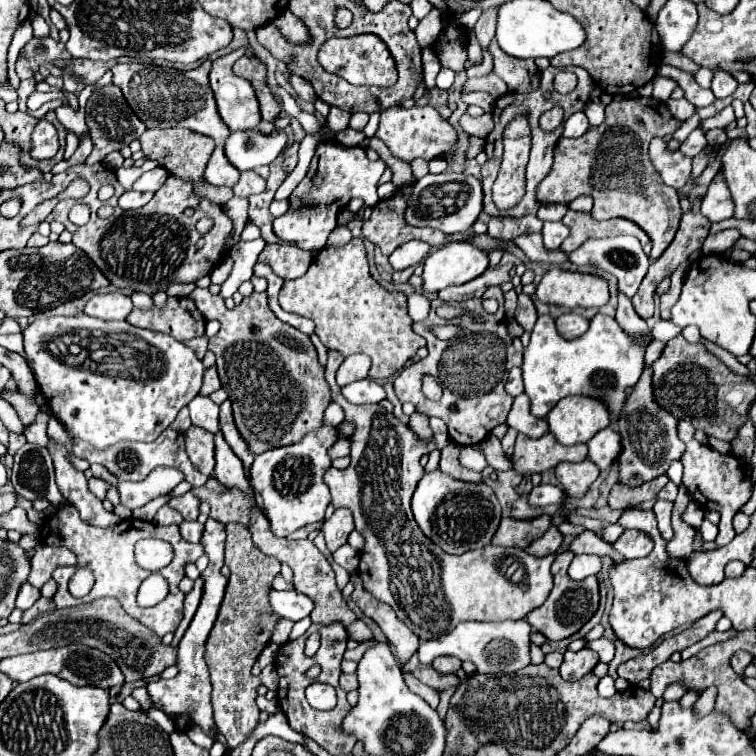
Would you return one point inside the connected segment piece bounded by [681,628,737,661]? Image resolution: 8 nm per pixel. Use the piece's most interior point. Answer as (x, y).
(715, 636)

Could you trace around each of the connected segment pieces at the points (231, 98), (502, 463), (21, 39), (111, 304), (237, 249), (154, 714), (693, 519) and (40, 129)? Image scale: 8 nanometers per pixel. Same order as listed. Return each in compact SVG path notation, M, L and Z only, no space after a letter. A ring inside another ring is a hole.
M243 49L215 59L209 73L209 83L217 101L219 115L231 131L255 129L261 121L259 103L253 93L253 87L245 79L235 77L231 73L231 65L241 55Z
M489 435L483 443L481 443L481 451L487 457L489 467L493 467L495 471L509 471L511 469L511 461L507 459L507 455L501 449L501 441L495 435Z
M19 25L17 31L15 31L15 35L13 35L13 43L11 43L8 53L8 75L10 82L14 87L18 87L20 83L20 79L15 72L15 63L19 51L21 51L21 47L23 47L31 37L33 37L31 25Z
M113 291L113 293L99 293L91 297L91 301L85 305L83 311L103 321L123 321L131 313L131 309L133 309L131 299L121 291Z
M259 237L255 241L239 241L233 249L231 249L231 259L233 259L233 271L229 275L229 279L221 285L221 297L229 297L233 295L239 285L243 281L249 281L253 275L253 265L257 263L259 253L265 247L265 239Z
M149 708L145 711L147 715L152 718L158 725L165 731L167 734L171 734L175 731L175 725L173 723L173 719L168 717L161 710L155 708Z
M691 499L689 505L687 506L687 513L683 515L683 519L687 521L687 523L691 523L693 527L699 527L701 525L701 521L703 521L703 505L699 505L697 501Z
M41 121L31 136L30 155L37 160L53 157L59 150L56 128L48 121Z

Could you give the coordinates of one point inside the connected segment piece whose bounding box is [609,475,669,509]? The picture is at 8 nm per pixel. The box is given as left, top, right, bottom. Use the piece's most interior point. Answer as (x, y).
(622, 496)

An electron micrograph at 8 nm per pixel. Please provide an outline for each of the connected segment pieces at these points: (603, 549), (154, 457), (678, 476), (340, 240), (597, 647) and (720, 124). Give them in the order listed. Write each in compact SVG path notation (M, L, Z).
M583 531L573 543L571 543L571 551L575 555L579 553L593 553L593 555L609 555L613 561L623 561L623 557L613 551L607 541L603 541L603 537L599 533L593 533L593 531Z
M165 429L155 441L151 443L119 443L119 445L113 445L111 449L105 449L103 453L99 453L97 449L91 449L91 445L87 445L85 441L79 441L75 439L73 443L73 453L81 459L87 459L89 463L99 463L103 467L109 469L109 473L113 473L119 481L143 481L155 467L177 467L183 475L185 475L185 481L191 483L191 487L201 487L205 485L207 477L203 477L189 461L187 453L185 453L185 441L183 441L183 433L177 433L177 431L171 431L171 429Z
M672 461L666 474L677 486L682 484L683 465L680 461Z
M337 227L331 235L329 235L326 246L327 247L343 247L351 241L351 231L347 227Z
M601 637L601 639L597 639L597 641L587 641L585 647L591 649L591 651L595 651L595 653L599 655L599 661L603 661L603 663L609 663L609 661L613 659L613 655L615 655L613 643L607 641L605 637Z
M731 105L725 107L713 117L707 118L700 123L700 128L706 134L709 129L722 128L725 129L731 122L735 121L736 117Z

